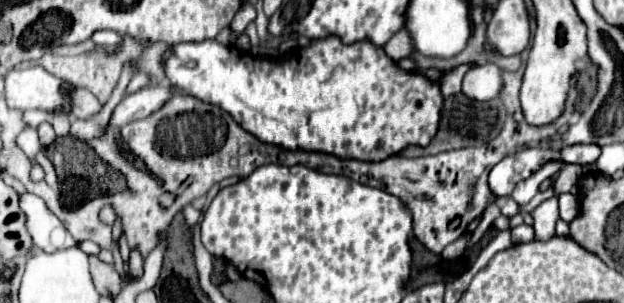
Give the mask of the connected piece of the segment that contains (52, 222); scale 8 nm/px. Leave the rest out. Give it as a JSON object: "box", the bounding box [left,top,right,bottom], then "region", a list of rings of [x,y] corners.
{"box":[20,193,76,253],"region":[[[24,193],[20,197],[20,207],[26,213],[28,231],[38,249],[46,253],[54,253],[54,251],[76,245],[68,229],[62,225],[62,221],[54,213],[48,211],[46,203],[40,197],[32,193]]]}

